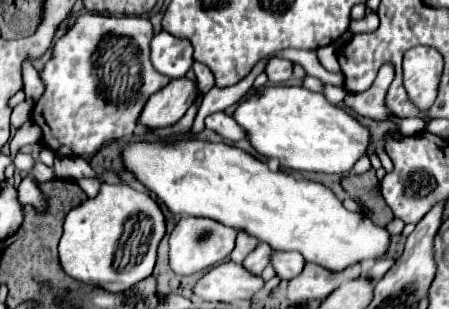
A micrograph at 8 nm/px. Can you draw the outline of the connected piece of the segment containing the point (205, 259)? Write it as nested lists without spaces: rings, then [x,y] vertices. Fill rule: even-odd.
[[[183,216],[169,238],[169,264],[173,272],[191,276],[199,272],[207,272],[215,264],[227,260],[231,256],[231,250],[235,248],[237,232],[229,226],[223,226],[221,222],[215,222],[211,218],[197,218],[197,216]]]

